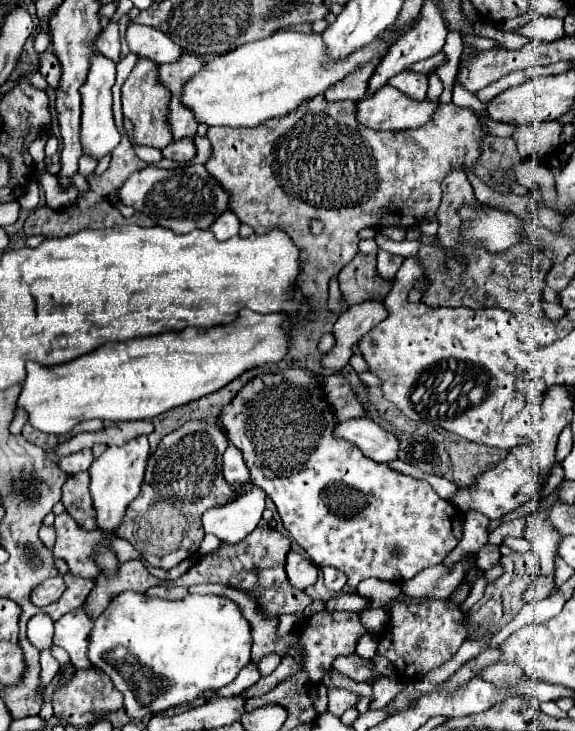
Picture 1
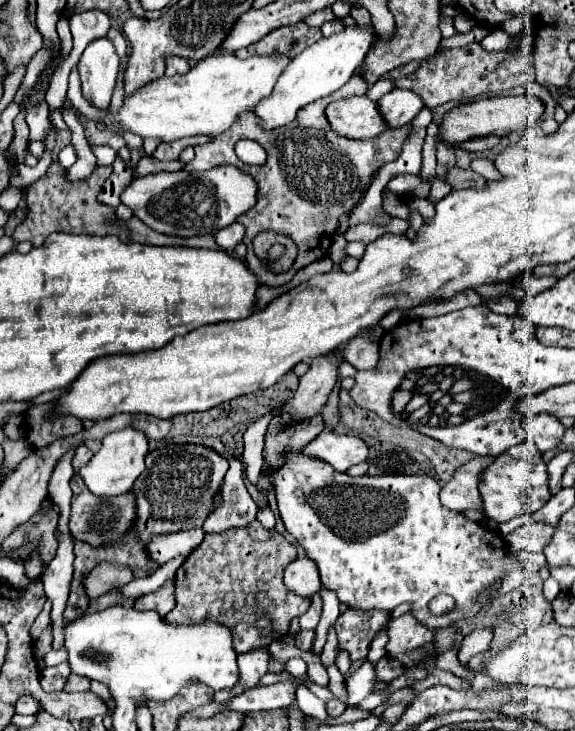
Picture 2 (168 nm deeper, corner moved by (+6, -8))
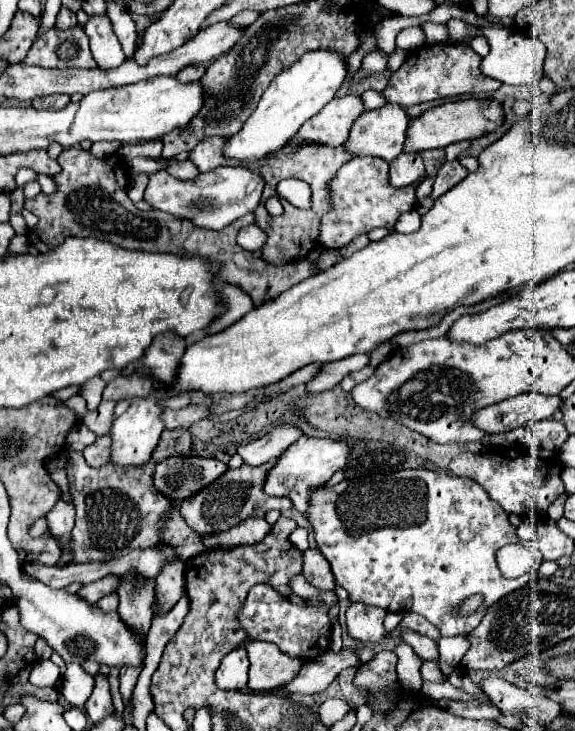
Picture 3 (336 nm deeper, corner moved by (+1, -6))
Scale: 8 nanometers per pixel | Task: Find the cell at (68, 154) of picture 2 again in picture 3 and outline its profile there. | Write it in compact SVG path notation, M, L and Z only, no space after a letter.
M95 142L95 144L91 144L89 154L97 156L97 158L103 158L103 156L113 154L113 152L115 152L119 146L121 146L121 144L113 144L113 142Z

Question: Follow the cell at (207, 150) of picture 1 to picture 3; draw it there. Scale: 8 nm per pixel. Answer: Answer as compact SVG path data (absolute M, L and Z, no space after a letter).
M67 148L59 154L57 158L59 166L61 166L61 172L53 176L55 184L57 184L57 190L53 194L37 194L35 198L27 198L25 200L25 208L31 210L37 218L39 218L39 224L27 232L27 238L29 242L39 250L39 252L47 252L51 250L53 246L61 244L63 238L67 236L95 236L99 240L109 240L109 242L115 242L127 250L147 250L147 252L169 252L169 254L179 254L179 256L195 256L195 252L199 256L205 256L213 262L219 264L219 278L223 282L229 282L233 286L241 286L241 290L245 294L251 296L253 304L255 306L261 306L265 304L267 300L273 300L277 298L281 292L289 290L291 286L295 286L297 282L317 274L317 264L315 262L295 262L295 264L285 264L285 266L269 266L261 260L257 260L255 256L251 256L251 252L245 252L241 250L241 246L235 242L235 236L237 232L251 224L253 222L253 214L247 214L239 220L235 220L233 224L229 224L227 228L215 232L215 230L207 230L207 228L199 228L187 220L179 220L179 218L173 218L171 214L165 214L165 212L159 212L159 210L149 210L149 212L143 212L139 208L133 206L133 202L129 200L127 196L127 176L123 174L123 162L117 162L113 158L95 158L91 156L89 152L81 150L81 148Z

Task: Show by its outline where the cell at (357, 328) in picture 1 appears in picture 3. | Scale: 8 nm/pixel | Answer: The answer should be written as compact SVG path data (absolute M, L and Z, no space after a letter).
M285 422L271 428L263 438L257 438L245 446L239 446L237 452L243 456L245 464L259 466L271 458L279 458L279 454L283 454L283 450L287 450L287 446L291 446L291 442L299 440L301 436L303 432L299 426Z

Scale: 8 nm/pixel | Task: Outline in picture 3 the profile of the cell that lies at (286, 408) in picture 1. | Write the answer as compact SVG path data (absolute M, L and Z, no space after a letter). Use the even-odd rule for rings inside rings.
M417 468L393 472L393 476L383 482L343 480L331 488L321 484L309 492L305 520L315 534L321 554L331 564L335 584L347 590L349 602L377 606L387 612L417 612L435 624L443 636L469 634L479 626L483 614L487 614L487 606L493 606L499 598L529 582L529 576L515 580L501 578L495 552L505 544L517 542L525 546L525 542L515 536L515 528L509 524L501 506L469 478L451 478L445 472ZM471 594L481 594L485 598L483 606L469 618L453 618L453 602L459 604Z

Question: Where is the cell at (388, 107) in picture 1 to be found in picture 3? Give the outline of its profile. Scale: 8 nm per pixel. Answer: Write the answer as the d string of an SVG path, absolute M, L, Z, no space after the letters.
M341 96L333 98L315 118L309 118L305 126L295 134L291 144L299 142L317 142L339 146L347 142L347 134L355 122L365 112L361 96Z

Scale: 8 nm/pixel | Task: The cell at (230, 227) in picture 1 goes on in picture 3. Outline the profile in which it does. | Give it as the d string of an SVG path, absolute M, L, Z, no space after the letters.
M255 224L251 226L245 226L239 230L237 234L237 242L243 250L249 250L249 252L255 252L255 250L261 250L261 246L265 244L265 232L261 228L257 228Z

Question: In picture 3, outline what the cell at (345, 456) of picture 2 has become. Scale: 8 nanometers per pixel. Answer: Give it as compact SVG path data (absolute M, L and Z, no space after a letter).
M301 436L297 442L293 442L279 462L269 470L267 480L265 480L265 492L269 496L285 496L293 502L293 506L303 514L307 508L309 500L309 490L313 486L325 484L337 470L345 468L349 458L349 444L341 440L331 440L331 438L311 438L311 436Z

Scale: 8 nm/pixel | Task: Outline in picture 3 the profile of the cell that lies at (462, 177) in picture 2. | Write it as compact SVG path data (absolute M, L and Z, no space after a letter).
M459 160L445 162L445 164L439 168L439 174L437 174L437 178L435 178L431 196L433 196L433 198L439 198L441 194L445 194L445 192L451 190L453 186L457 186L457 182L463 180L463 178L467 176L467 172L469 172L469 170L467 170Z

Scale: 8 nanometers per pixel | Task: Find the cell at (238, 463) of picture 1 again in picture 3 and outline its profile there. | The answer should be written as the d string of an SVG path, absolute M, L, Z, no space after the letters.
M247 518L247 522L239 522L239 526L233 526L231 530L225 530L223 534L205 534L203 544L213 550L219 546L239 546L239 544L255 544L263 540L269 532L269 524L263 518Z

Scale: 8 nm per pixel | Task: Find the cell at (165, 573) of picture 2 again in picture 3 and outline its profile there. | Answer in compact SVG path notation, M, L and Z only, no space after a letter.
M107 594L103 596L97 606L103 610L103 612L115 612L117 610L117 604L119 604L119 596L117 594Z

